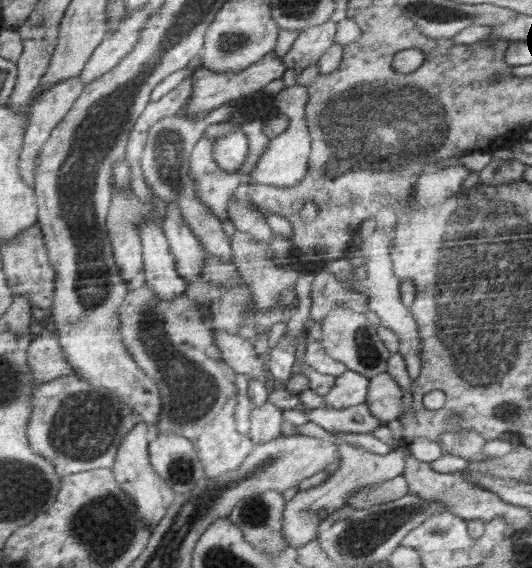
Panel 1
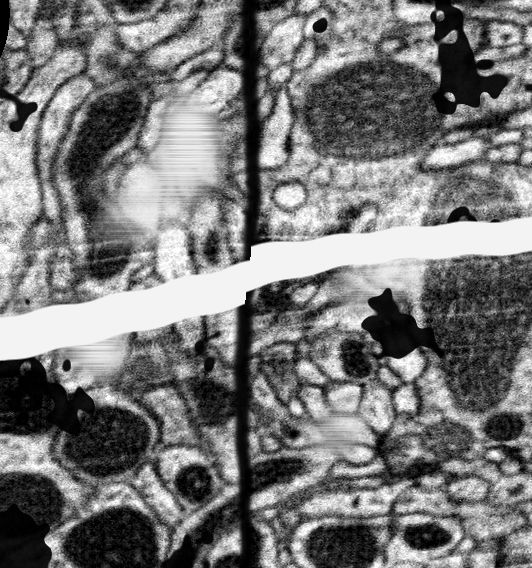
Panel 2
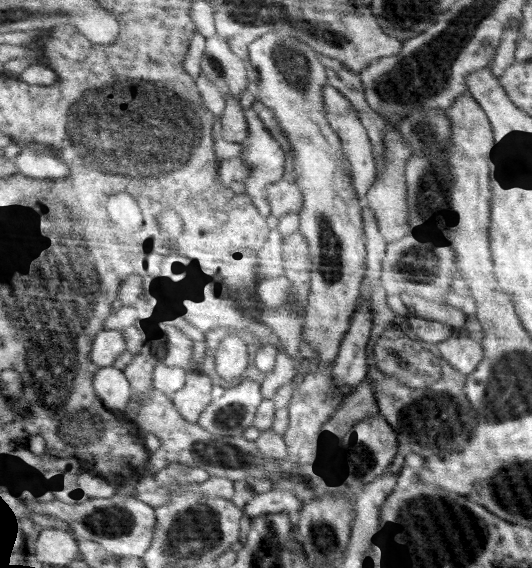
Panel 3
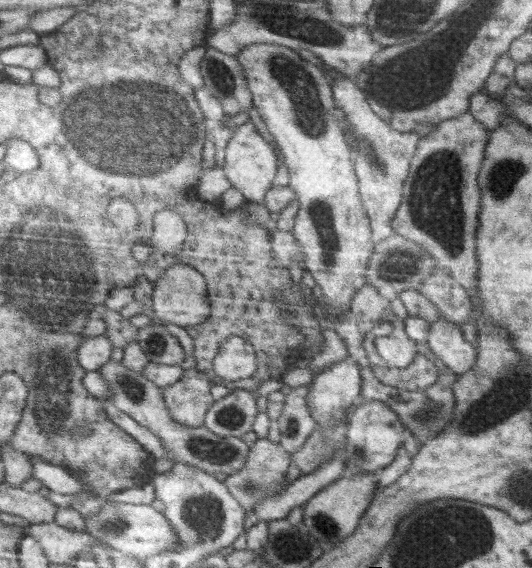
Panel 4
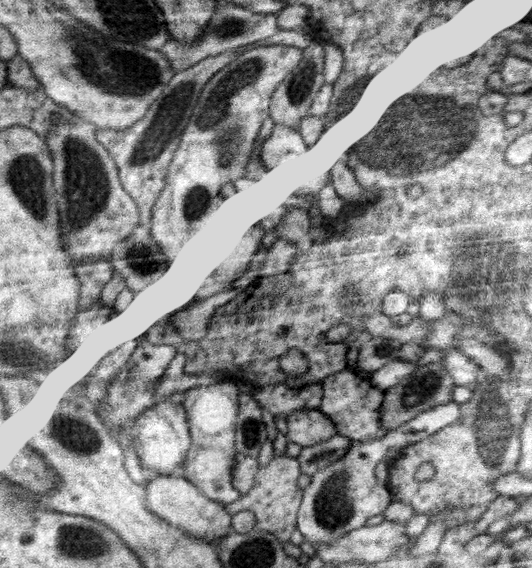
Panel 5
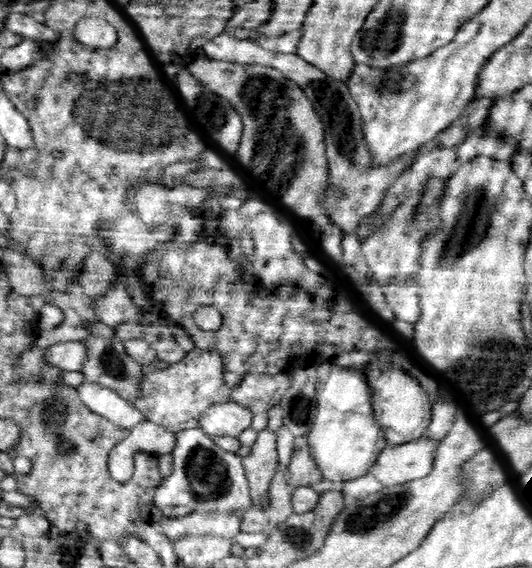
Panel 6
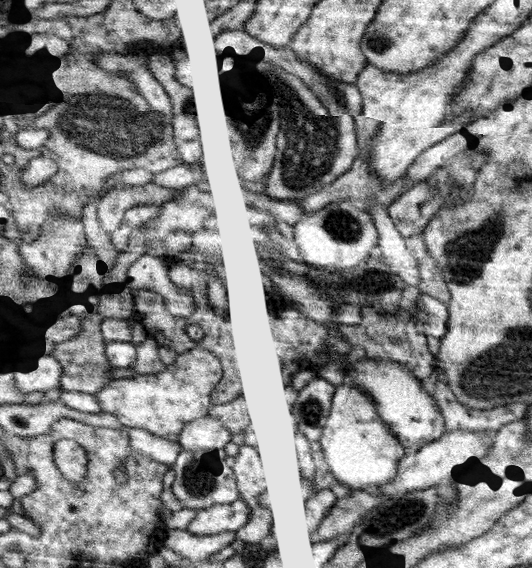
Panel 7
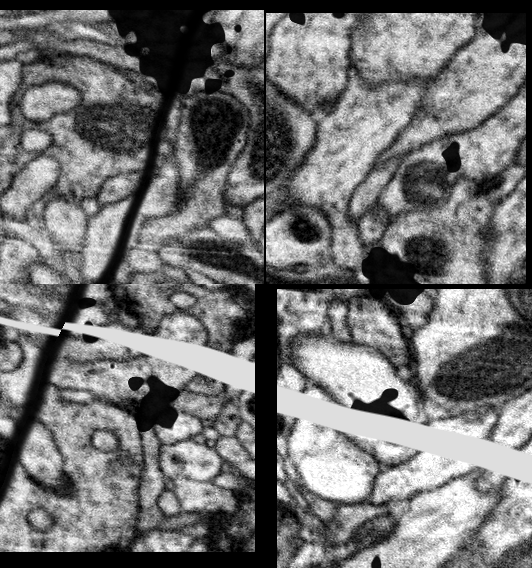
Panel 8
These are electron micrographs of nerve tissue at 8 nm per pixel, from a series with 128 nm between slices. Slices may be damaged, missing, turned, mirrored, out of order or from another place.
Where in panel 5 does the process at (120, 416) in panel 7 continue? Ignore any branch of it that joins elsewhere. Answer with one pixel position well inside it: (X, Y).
(350, 400)

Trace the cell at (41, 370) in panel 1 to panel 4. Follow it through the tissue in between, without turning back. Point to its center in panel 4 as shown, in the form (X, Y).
(446, 341)

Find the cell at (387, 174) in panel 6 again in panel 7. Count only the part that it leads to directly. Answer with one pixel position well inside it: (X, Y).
(361, 186)

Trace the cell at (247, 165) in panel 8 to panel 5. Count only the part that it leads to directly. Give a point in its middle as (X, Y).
(189, 219)

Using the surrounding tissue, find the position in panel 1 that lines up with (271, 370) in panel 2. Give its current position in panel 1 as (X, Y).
(290, 360)

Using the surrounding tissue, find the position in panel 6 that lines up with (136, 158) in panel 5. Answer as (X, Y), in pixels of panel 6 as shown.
(374, 178)

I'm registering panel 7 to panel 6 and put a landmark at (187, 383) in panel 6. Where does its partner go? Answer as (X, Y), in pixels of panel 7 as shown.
(178, 393)

